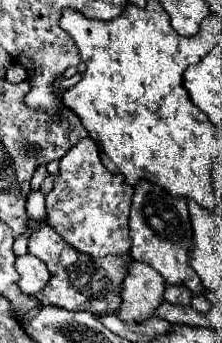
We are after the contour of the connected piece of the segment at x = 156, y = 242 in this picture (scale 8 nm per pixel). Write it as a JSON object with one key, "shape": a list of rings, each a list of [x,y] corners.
{"shape":[[[147,179],[137,181],[135,193],[133,193],[133,207],[131,207],[131,219],[129,219],[129,229],[131,229],[131,257],[135,261],[145,261],[153,269],[157,269],[163,277],[165,283],[183,283],[187,289],[191,289],[195,295],[203,293],[203,285],[199,275],[193,271],[193,267],[187,263],[189,261],[189,241],[191,241],[191,223],[189,223],[189,213],[187,205],[181,197],[167,195],[163,187],[157,183],[151,183]]]}

